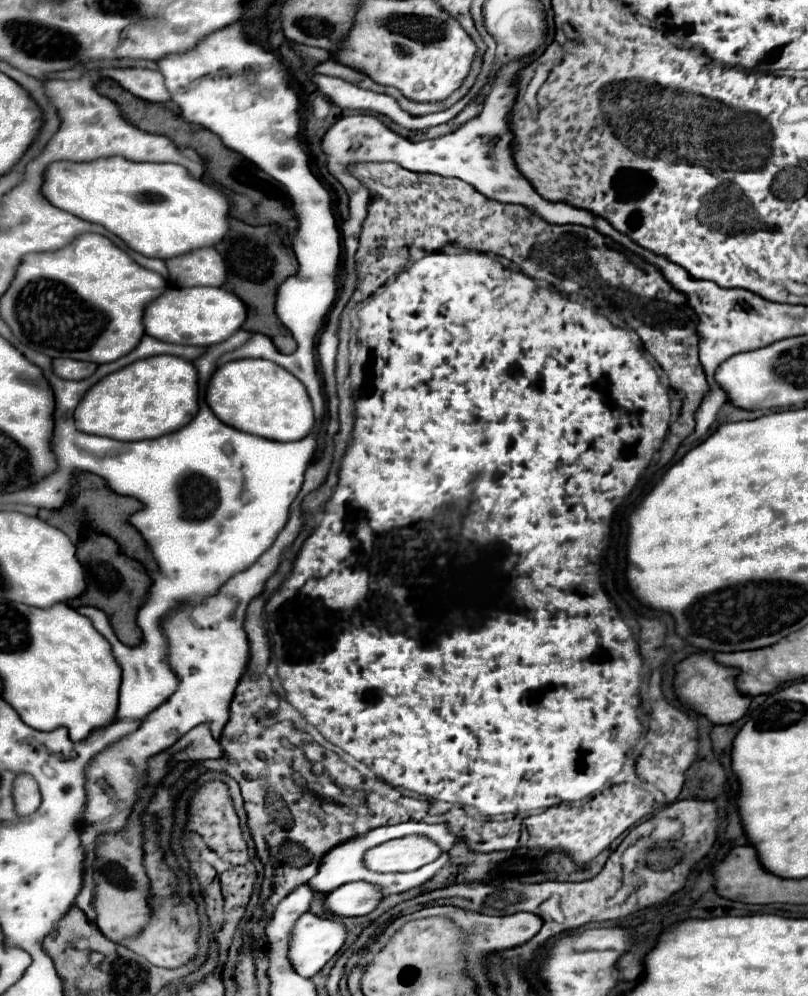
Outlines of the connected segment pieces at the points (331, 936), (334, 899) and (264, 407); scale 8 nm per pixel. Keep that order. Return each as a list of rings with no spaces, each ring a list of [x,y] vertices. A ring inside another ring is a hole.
[[[305,912],[293,926],[289,940],[289,962],[297,974],[315,976],[345,942],[345,928],[333,918]]]
[[[351,882],[335,888],[327,894],[323,906],[327,912],[335,916],[365,916],[377,908],[383,900],[383,894],[377,886],[369,886],[367,882]]]
[[[259,358],[233,360],[219,366],[207,384],[205,400],[213,414],[227,426],[279,442],[305,438],[315,422],[305,386],[285,368]]]

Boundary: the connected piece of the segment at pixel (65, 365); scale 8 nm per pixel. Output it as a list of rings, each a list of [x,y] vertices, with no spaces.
[[[53,360],[53,372],[65,380],[83,380],[95,372],[97,364],[81,362],[81,360]]]

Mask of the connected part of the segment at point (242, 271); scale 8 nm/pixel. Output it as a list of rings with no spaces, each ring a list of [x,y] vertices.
[[[231,218],[229,236],[223,242],[219,242],[215,248],[225,258],[225,266],[227,266],[227,280],[223,288],[237,294],[237,298],[241,298],[247,304],[249,318],[243,328],[247,332],[261,332],[269,336],[279,352],[291,354],[297,344],[289,334],[289,330],[277,320],[273,310],[273,300],[277,286],[297,270],[297,260],[293,256],[293,250],[283,246],[283,242],[277,238],[275,230],[277,230],[275,226],[249,226],[241,220]]]

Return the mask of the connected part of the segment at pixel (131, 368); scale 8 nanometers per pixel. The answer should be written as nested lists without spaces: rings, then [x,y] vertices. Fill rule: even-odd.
[[[151,356],[137,360],[91,386],[75,408],[75,426],[85,434],[133,442],[159,438],[189,424],[197,414],[197,372],[179,356]]]

